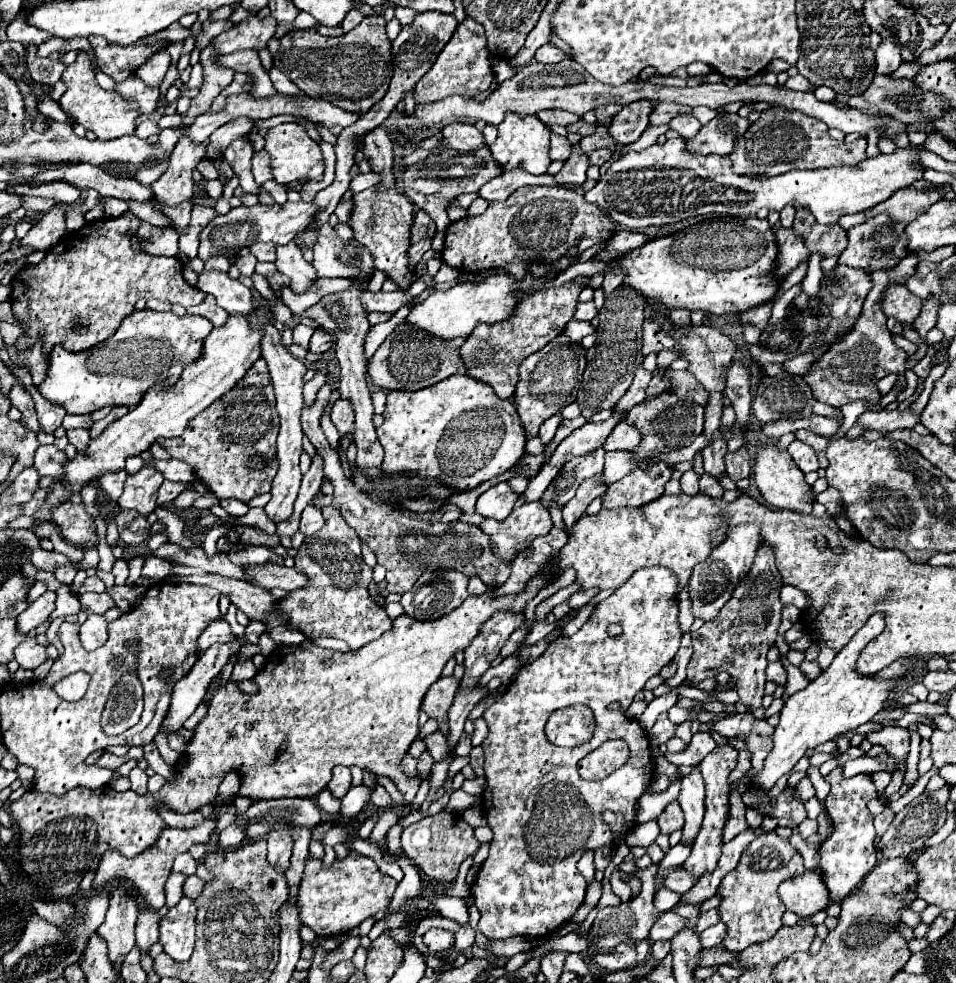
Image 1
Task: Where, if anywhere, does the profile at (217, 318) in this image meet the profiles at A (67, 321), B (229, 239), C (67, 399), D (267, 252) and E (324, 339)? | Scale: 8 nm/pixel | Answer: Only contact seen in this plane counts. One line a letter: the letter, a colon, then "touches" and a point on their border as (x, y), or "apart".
A: touches (197, 303)
B: apart
C: touches (202, 316)
D: apart
E: apart

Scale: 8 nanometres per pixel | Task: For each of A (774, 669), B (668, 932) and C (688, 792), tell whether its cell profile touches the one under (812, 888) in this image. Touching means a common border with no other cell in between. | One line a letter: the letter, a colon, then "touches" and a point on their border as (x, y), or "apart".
A: apart
B: apart
C: apart

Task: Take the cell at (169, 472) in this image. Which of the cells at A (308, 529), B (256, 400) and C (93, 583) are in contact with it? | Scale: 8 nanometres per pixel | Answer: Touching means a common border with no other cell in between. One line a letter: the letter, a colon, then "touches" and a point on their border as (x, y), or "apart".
A: apart
B: touches (187, 464)
C: apart

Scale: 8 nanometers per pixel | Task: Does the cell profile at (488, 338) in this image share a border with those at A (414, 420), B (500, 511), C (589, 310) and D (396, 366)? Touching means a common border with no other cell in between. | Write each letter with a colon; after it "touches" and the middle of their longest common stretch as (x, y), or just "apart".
A: touches (489, 386)
B: apart
C: touches (575, 309)
D: touches (462, 361)

